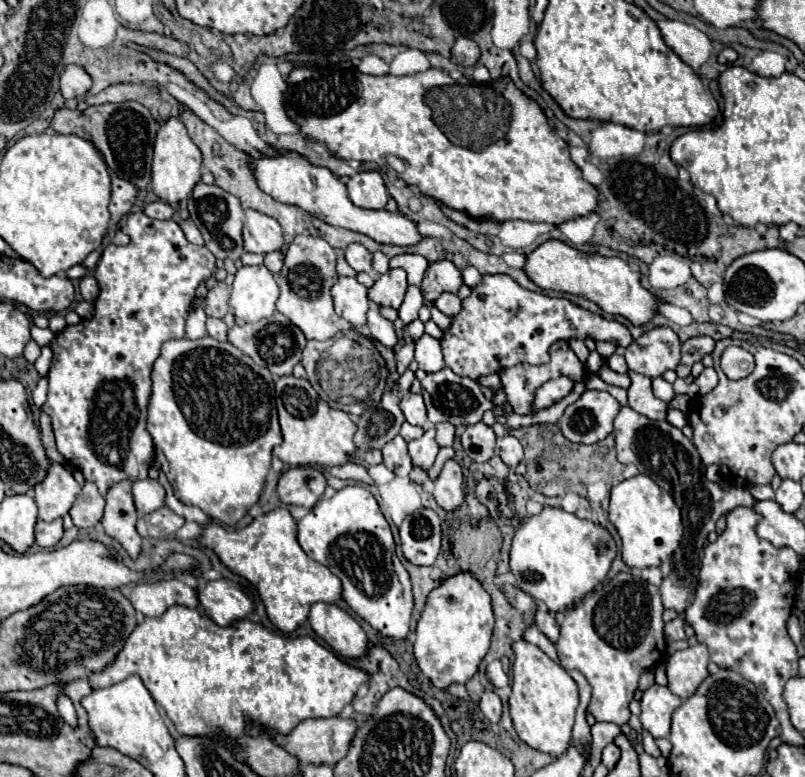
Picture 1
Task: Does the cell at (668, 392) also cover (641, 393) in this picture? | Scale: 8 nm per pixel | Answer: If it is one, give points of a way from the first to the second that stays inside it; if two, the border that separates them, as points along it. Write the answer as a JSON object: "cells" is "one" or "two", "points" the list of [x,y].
{"cells":"two","points":[[652,379],[652,388],[653,392],[655,393],[655,396],[667,404]]}

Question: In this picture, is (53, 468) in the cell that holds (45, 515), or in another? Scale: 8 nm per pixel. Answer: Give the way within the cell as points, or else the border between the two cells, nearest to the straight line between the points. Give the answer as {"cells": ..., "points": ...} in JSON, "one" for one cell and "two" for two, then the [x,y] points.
{"cells":"one","points":[[48,492]]}

